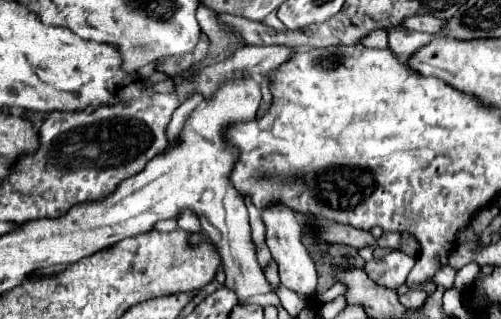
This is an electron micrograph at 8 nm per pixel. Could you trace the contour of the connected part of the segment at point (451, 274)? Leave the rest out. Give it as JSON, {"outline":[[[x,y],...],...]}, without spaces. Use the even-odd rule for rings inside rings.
{"outline":[[[445,266],[437,271],[437,273],[433,277],[433,281],[437,285],[442,285],[446,289],[449,289],[454,284],[455,275],[456,271],[453,268],[451,268],[450,266]]]}

